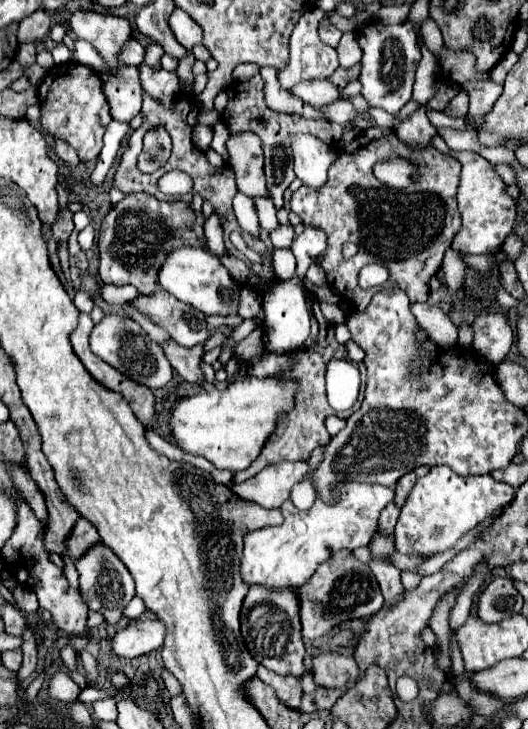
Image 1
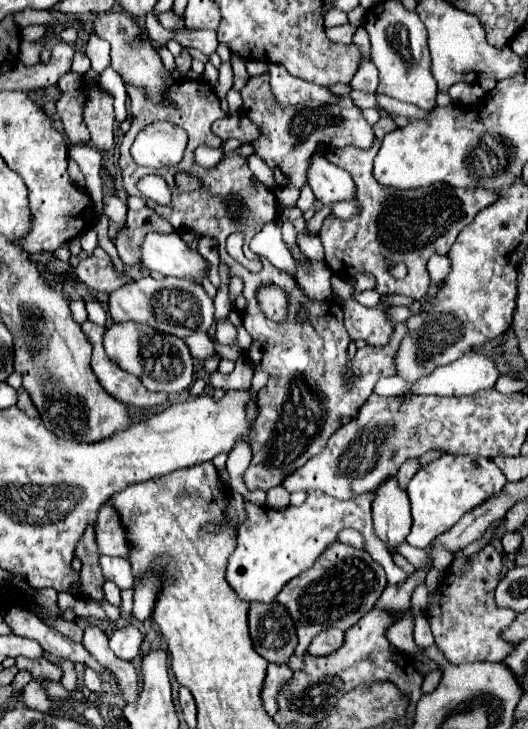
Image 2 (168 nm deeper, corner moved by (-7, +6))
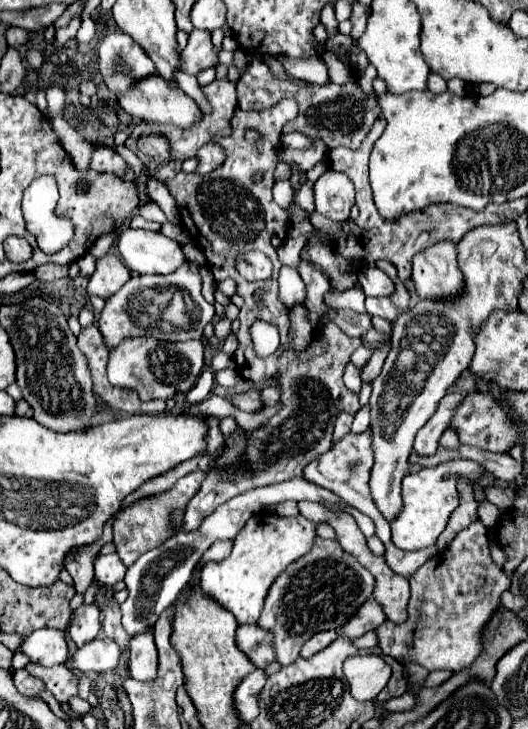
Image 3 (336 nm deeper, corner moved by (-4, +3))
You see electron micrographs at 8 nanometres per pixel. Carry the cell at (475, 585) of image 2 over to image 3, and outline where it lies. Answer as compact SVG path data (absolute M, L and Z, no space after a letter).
M473 521L457 533L443 553L439 551L409 577L411 599L407 621L401 625L385 621L375 629L385 655L405 665L417 663L429 671L459 671L479 657L479 631L483 631L483 623L487 623L499 605L501 593L511 585L511 579L493 563L485 533L483 523Z

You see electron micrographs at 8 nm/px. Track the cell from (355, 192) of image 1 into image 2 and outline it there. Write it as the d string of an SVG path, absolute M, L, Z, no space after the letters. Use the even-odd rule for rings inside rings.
M382 116L374 124L374 142L366 149L354 145L342 150L332 150L328 154L334 164L348 170L356 184L356 202L360 212L350 220L340 220L336 216L328 216L322 224L320 238L326 252L326 264L332 274L342 280L352 280L360 272L370 272L376 276L376 292L380 294L404 294L420 300L428 294L430 274L426 270L426 262L432 254L450 252L458 234L464 226L468 226L476 212L486 204L496 200L496 194L484 188L456 188L450 184L440 184L440 188L416 188L416 190L396 190L382 186L372 174L372 160L378 154L382 138L388 132L396 130L396 122L390 116ZM388 262L404 262L408 266L408 276L404 280L396 280L386 272Z

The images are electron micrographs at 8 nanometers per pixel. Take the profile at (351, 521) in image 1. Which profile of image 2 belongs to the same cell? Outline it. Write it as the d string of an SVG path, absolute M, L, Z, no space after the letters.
M310 492L302 506L288 506L286 510L272 510L266 506L256 506L248 500L246 504L246 520L238 528L238 546L228 560L226 580L238 594L238 598L246 602L266 602L270 604L278 592L296 576L306 572L310 564L318 560L318 556L326 550L326 546L338 542L338 534L344 528L358 530L366 540L366 552L382 564L388 574L388 584L398 584L398 580L406 580L406 572L392 562L392 556L386 552L386 546L374 536L372 528L372 502L374 492L364 492L356 496L352 502L342 502L326 496L324 492Z

